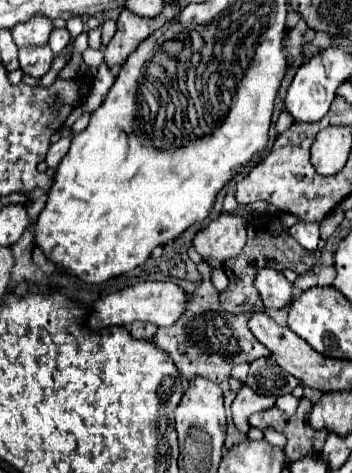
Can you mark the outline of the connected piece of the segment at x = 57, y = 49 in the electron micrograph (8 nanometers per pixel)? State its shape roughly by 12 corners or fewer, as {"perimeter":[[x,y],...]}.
{"perimeter":[[53,29],[48,45],[61,55],[69,42],[67,29]]}

